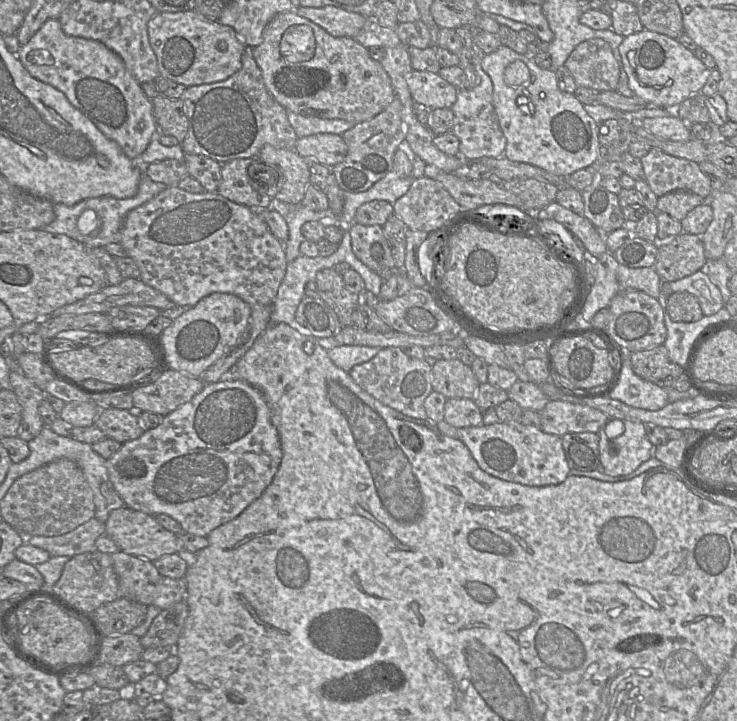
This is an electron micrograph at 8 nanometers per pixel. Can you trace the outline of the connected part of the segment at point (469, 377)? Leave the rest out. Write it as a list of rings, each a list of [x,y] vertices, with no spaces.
[[[459,359],[432,362],[432,390],[448,398],[473,399],[480,382]]]

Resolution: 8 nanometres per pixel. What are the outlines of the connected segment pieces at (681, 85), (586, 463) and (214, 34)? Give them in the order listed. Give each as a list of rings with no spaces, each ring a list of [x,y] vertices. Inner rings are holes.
[[[647,29],[626,36],[619,51],[630,89],[660,108],[674,111],[692,94],[701,92],[711,75],[711,70],[677,39]]]
[[[570,432],[561,439],[570,469],[602,472],[598,433]]]
[[[196,10],[158,12],[148,21],[149,43],[157,58],[160,76],[186,87],[226,80],[242,67],[242,53],[246,45],[236,31],[217,20],[209,20]]]

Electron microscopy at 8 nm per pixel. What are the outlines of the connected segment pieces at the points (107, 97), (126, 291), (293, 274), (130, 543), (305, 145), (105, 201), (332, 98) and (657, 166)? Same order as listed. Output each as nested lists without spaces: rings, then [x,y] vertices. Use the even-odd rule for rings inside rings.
[[[57,19],[47,20],[17,53],[27,71],[36,79],[65,94],[69,102],[80,110],[109,139],[115,141],[131,159],[145,151],[152,135],[158,130],[153,114],[153,103],[142,90],[142,85],[126,68],[122,58],[103,43],[73,37],[64,33]]]
[[[125,278],[118,285],[107,284],[98,292],[58,308],[49,317],[64,314],[107,313],[114,307],[124,305],[155,307],[161,312],[173,312],[175,318],[186,309],[178,308],[166,295],[139,278]]]
[[[345,231],[341,243],[338,246],[338,249],[330,256],[307,257],[304,255],[299,255],[293,261],[288,262],[285,277],[278,289],[276,299],[272,304],[270,324],[285,323],[304,333],[303,328],[297,323],[295,319],[295,314],[298,305],[305,296],[306,284],[309,281],[315,280],[318,271],[327,268],[333,268],[336,264],[343,262],[348,263],[351,268],[353,268],[360,274],[360,276],[365,282],[365,287],[367,291],[373,293],[375,296],[379,296],[383,279],[378,273],[372,271],[355,256],[352,251],[350,233],[349,231]]]
[[[126,506],[115,509],[109,514],[105,522],[105,529],[105,534],[117,543],[121,551],[151,562],[158,560],[163,555],[178,553],[183,549],[181,536],[161,526],[155,516]]]
[[[320,133],[298,138],[294,150],[308,161],[317,161],[331,169],[345,159],[347,145],[341,135]]]
[[[139,166],[140,181],[136,194],[129,198],[115,198],[112,196],[99,196],[82,200],[74,205],[53,203],[55,218],[43,229],[48,232],[65,234],[88,248],[103,247],[110,243],[120,241],[120,230],[126,215],[134,208],[148,202],[168,186],[153,181],[146,174],[146,167]]]
[[[295,9],[272,18],[263,31],[262,42],[252,49],[268,91],[287,111],[357,124],[372,119],[394,100],[391,80],[380,62],[370,57],[368,48],[354,38],[330,35],[317,24],[299,16]]]
[[[651,148],[640,161],[643,167],[645,181],[657,197],[676,190],[692,192],[705,200],[708,200],[710,197],[712,182],[709,177],[701,171],[698,163],[671,156],[658,148]]]

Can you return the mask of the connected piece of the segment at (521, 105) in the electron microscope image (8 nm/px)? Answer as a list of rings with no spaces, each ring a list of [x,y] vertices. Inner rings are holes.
[[[505,45],[485,54],[481,67],[493,84],[492,103],[507,140],[504,157],[532,164],[560,177],[568,177],[599,159],[597,123],[574,93],[559,88],[554,70],[540,68],[533,60]],[[515,60],[522,61],[530,71],[530,78],[525,84],[509,85],[504,80],[505,68]]]

